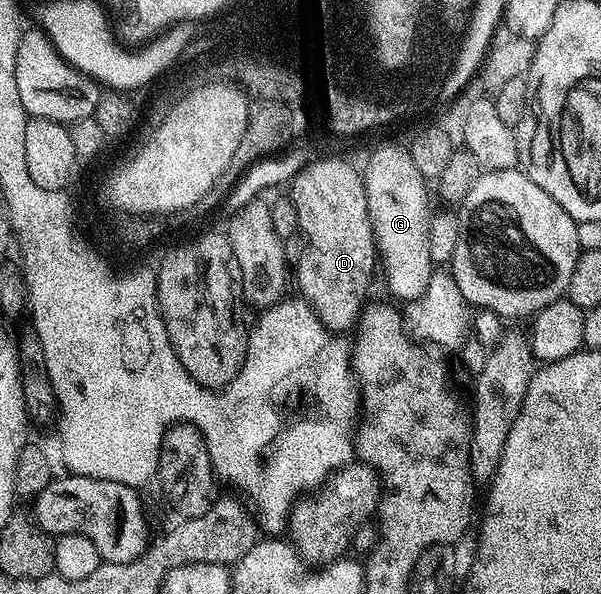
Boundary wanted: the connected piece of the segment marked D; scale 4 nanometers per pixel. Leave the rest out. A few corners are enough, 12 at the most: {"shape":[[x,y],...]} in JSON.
{"shape":[[321,157],[290,182],[299,293],[351,331],[378,266],[363,173]]}

